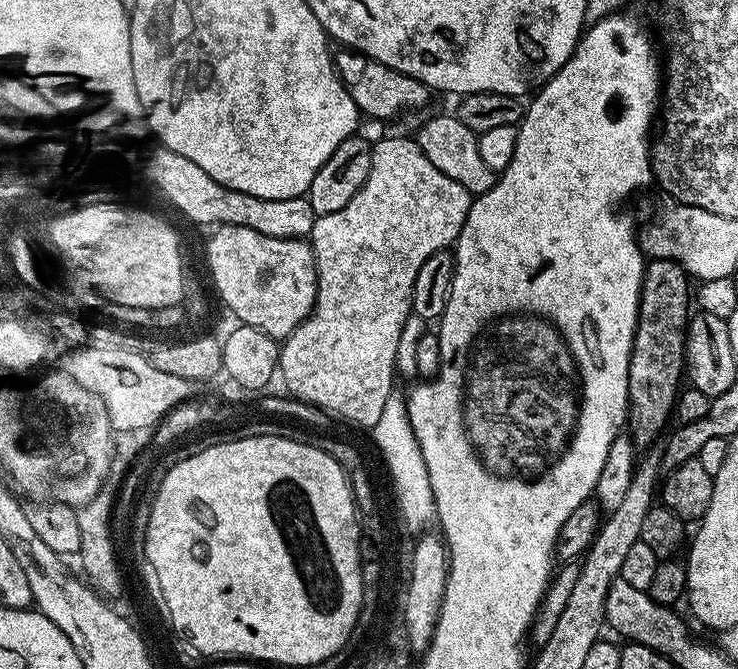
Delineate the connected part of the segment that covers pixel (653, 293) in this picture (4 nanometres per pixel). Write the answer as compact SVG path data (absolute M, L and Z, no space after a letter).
M649 259L644 269L640 291L640 317L636 323L634 346L628 371L628 420L637 449L644 450L664 428L673 415L676 397L682 388L684 337L688 330L690 311L690 277L681 264L669 260Z

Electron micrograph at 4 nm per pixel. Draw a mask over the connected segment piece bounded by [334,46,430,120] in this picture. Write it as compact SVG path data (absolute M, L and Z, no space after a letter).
M347 46L341 47L334 56L336 73L344 84L344 89L354 98L354 106L365 117L372 120L392 120L399 112L407 108L424 108L428 104L430 90L418 78L410 78L402 74L402 70L394 70L394 66L382 66L374 58L357 52Z

